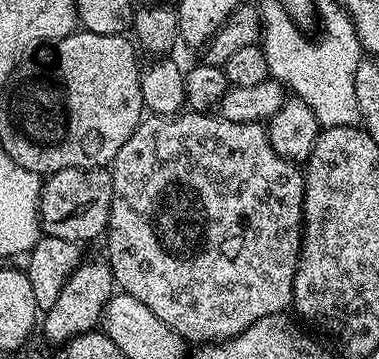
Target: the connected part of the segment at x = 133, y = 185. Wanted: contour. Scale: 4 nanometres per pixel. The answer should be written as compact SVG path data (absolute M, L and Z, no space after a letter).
M182 111L176 116L146 115L131 138L123 142L111 165L114 194L107 229L107 259L113 271L113 283L124 295L139 298L155 318L175 330L187 342L220 342L238 336L259 318L282 315L292 305L297 259L301 253L301 211L305 197L305 173L294 161L280 156L269 141L266 125L244 120L227 122L219 114Z

